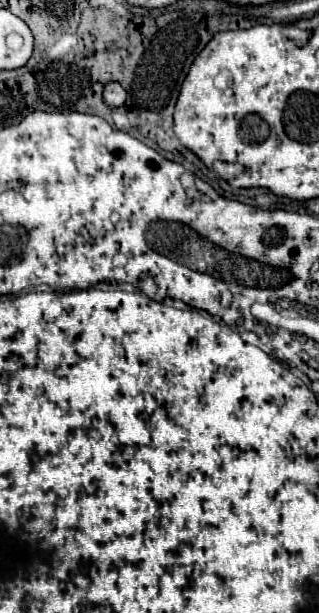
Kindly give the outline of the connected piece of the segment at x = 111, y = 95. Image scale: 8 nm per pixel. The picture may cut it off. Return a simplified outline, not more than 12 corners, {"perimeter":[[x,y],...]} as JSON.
{"perimeter":[[109,82],[103,100],[109,108],[125,104],[125,90],[117,82]]}

